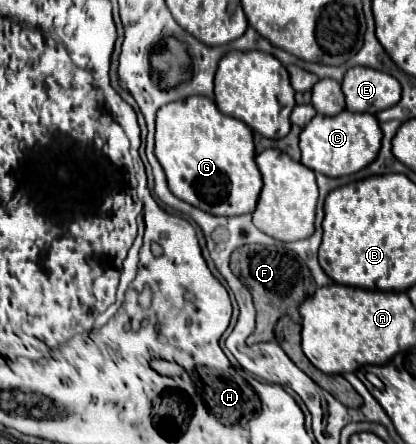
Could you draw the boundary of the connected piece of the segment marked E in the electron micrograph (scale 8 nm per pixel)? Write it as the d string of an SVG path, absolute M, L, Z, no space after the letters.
M350 68L342 80L346 110L378 114L392 108L400 100L400 84L390 74L380 74L368 68Z

